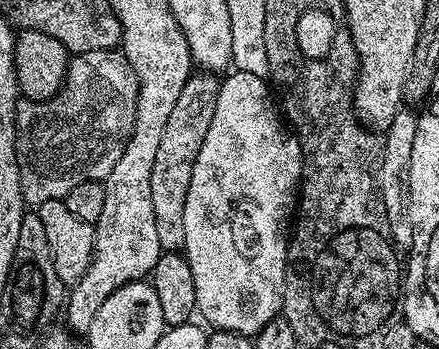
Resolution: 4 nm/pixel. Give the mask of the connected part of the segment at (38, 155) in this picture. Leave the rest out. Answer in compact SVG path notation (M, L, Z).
M119 49L99 50L69 57L64 89L56 97L44 102L17 101L16 163L29 207L64 198L77 184L107 178L134 132L139 91L128 57Z

